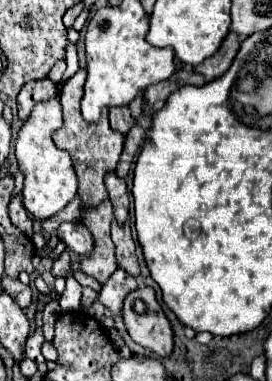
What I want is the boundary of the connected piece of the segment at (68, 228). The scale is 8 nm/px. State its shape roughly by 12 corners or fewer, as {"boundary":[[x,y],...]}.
{"boundary":[[63,222],[59,240],[77,254],[93,250],[91,232],[81,222]]}

